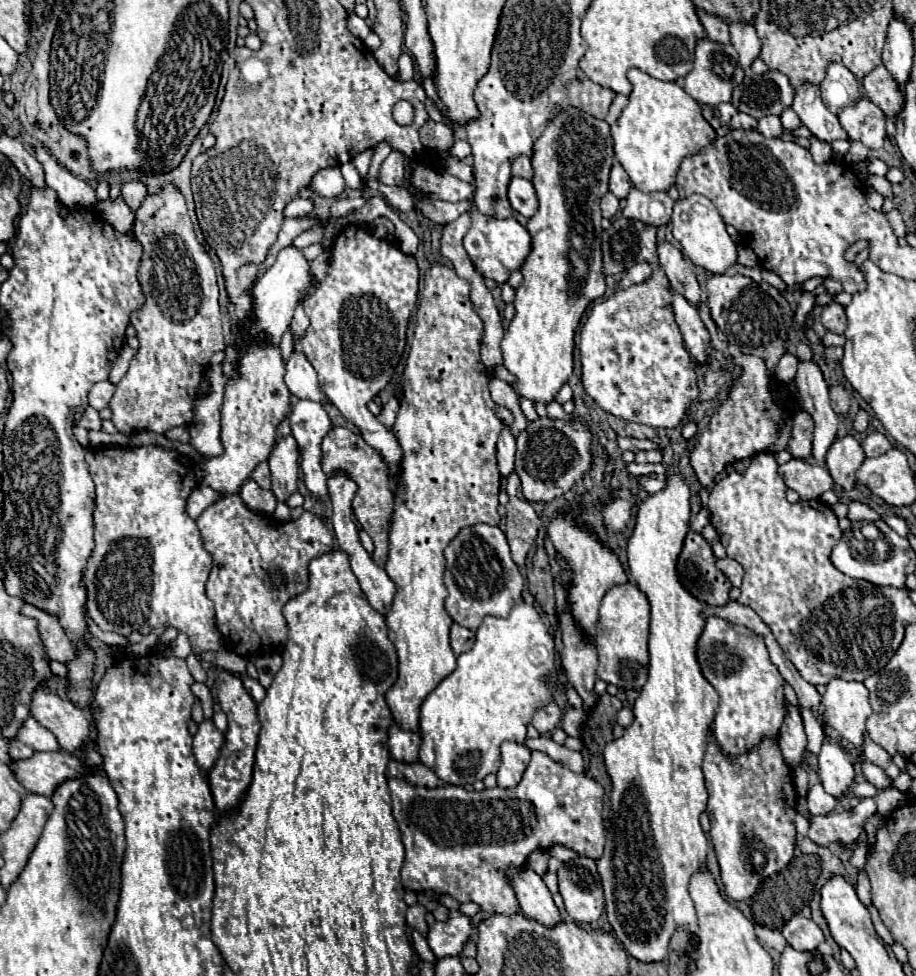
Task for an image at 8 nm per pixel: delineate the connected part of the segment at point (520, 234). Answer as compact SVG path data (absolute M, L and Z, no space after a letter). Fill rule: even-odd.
M474 205L470 209L470 213L472 213L472 225L464 239L466 251L472 257L472 261L476 261L478 271L484 277L490 277L502 285L508 281L510 273L520 269L522 263L526 261L526 257L530 253L530 241L532 241L530 233L514 217L512 219L494 219L494 217L482 215Z

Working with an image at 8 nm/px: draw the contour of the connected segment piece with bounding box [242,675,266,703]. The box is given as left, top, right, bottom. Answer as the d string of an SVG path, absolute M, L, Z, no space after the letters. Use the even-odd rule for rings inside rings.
M246 675L242 681L244 681L244 687L248 689L248 693L252 695L252 699L254 699L256 703L260 703L260 701L264 699L264 695L266 695L266 689L258 683L258 679L250 679L250 677Z

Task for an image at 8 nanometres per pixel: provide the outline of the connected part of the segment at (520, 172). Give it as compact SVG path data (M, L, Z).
M518 157L512 163L512 175L514 177L522 177L522 179L532 179L534 177L534 169L532 169L530 157Z

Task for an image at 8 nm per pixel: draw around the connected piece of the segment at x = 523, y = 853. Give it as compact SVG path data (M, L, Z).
M532 751L532 761L528 763L522 781L512 789L494 787L484 791L466 791L456 785L426 789L412 787L404 779L390 779L388 787L392 797L392 813L402 831L402 843L406 849L402 885L416 893L430 889L446 893L458 903L472 901L490 915L518 911L520 905L506 871L520 869L532 851L550 849L558 843L590 859L598 859L604 851L606 831L602 819L602 785L586 775L572 773L540 751Z

